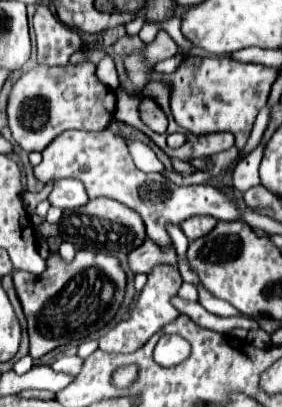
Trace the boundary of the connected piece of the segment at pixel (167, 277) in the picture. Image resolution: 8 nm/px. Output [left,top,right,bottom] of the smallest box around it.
[100,266,182,354]

